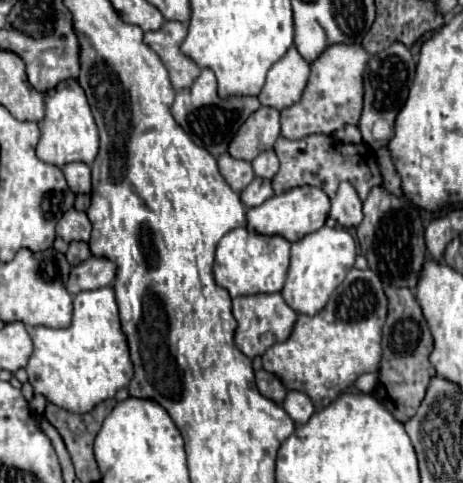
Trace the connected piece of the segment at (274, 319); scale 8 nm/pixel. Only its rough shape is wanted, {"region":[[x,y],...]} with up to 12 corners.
{"region":[[280,293],[236,297],[236,345],[254,359],[290,337]]}

